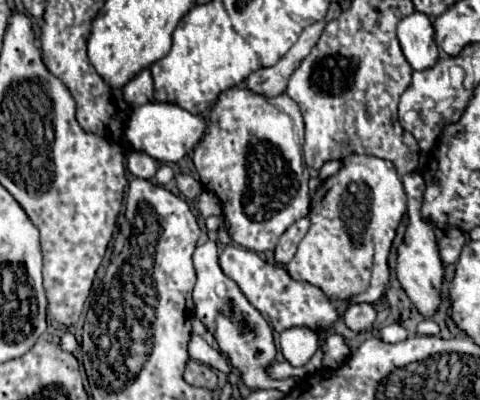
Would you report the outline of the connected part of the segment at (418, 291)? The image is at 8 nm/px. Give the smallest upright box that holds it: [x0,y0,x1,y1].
[395,172,443,316]

